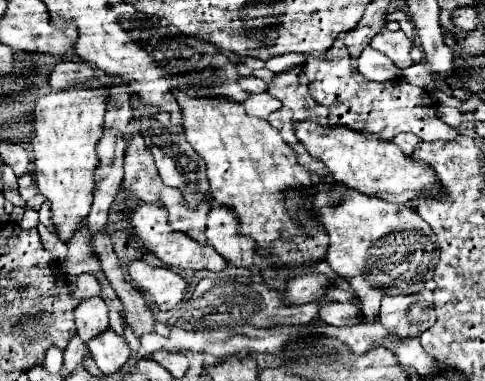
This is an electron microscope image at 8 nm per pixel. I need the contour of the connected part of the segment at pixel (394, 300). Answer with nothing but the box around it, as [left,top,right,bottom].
[378,290,434,338]

